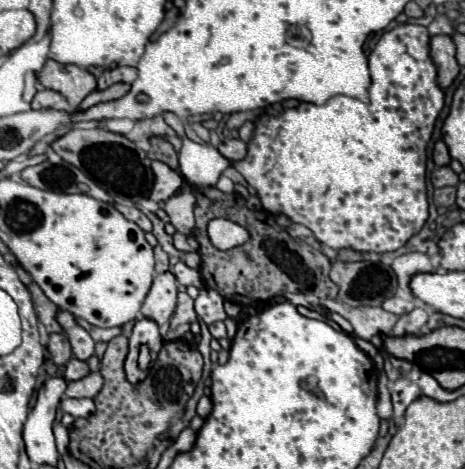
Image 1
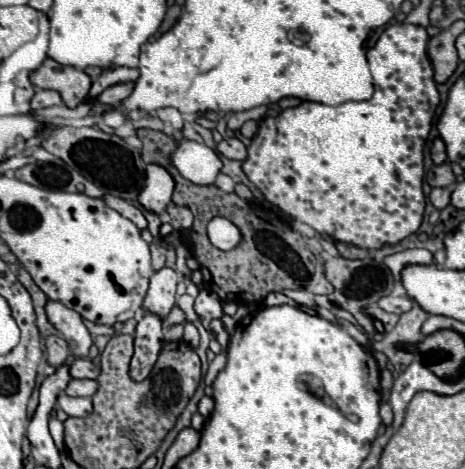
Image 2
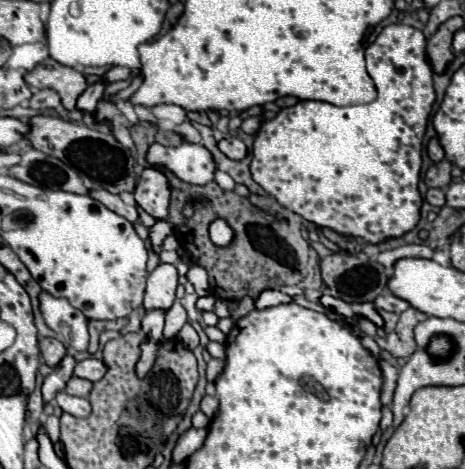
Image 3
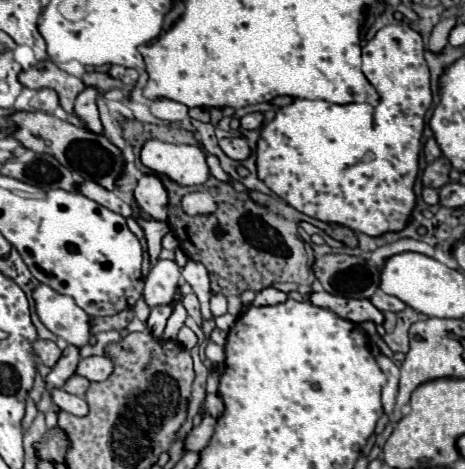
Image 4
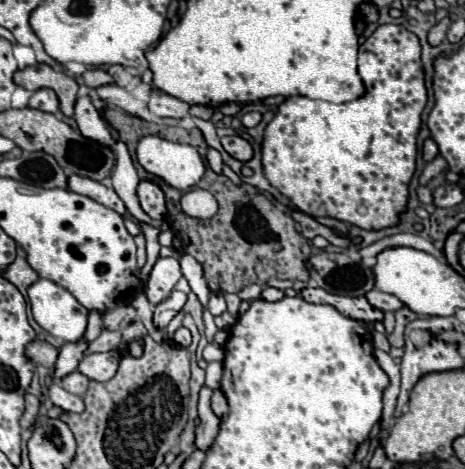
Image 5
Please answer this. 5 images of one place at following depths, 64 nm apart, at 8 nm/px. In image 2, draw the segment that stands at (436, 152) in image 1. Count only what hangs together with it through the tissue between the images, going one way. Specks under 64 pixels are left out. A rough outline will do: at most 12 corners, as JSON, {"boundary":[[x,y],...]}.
{"boundary":[[440,138],[432,142],[434,164],[446,162],[446,148]]}

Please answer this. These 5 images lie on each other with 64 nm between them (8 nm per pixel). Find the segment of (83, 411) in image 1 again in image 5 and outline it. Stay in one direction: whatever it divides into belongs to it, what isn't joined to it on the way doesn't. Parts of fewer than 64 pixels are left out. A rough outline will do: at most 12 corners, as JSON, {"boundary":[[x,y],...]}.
{"boundary":[[50,384],[48,398],[66,412],[82,412],[82,398]]}

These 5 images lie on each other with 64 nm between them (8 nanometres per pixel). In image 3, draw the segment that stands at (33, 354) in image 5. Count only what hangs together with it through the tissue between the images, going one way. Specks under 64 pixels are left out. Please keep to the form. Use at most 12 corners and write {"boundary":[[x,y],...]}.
{"boundary":[[40,338],[38,348],[48,366],[60,364],[66,348],[56,338]]}

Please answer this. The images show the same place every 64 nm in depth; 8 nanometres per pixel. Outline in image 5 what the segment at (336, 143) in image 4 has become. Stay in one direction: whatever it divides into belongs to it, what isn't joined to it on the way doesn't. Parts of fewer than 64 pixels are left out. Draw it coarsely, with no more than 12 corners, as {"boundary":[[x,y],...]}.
{"boundary":[[378,26],[364,94],[286,98],[262,166],[296,208],[398,224],[428,100],[418,38]]}

